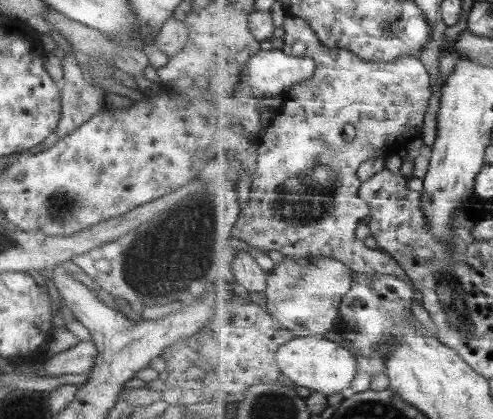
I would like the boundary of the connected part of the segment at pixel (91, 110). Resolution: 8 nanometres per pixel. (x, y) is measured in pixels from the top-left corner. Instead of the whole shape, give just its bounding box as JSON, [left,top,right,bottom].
[54,45,104,139]

